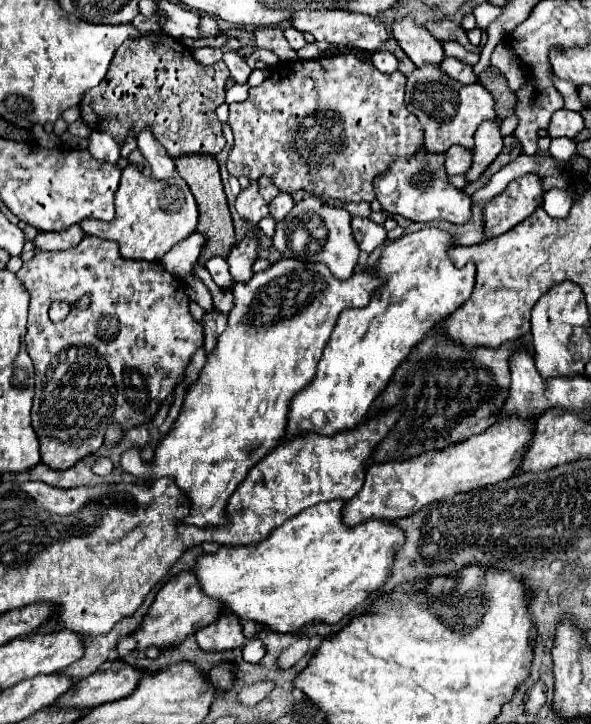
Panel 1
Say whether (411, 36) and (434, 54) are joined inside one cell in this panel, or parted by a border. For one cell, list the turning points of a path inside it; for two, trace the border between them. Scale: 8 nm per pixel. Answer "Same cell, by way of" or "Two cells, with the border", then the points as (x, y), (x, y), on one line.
Same cell, by way of (424, 51)

